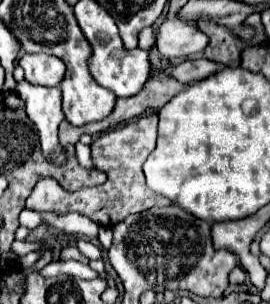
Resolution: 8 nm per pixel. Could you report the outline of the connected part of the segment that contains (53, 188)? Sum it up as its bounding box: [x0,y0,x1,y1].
[26,115,172,227]

